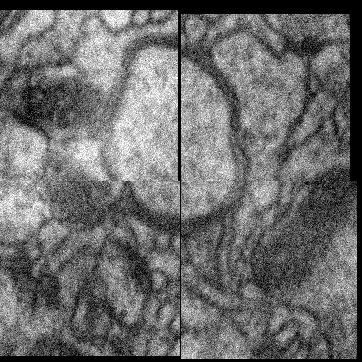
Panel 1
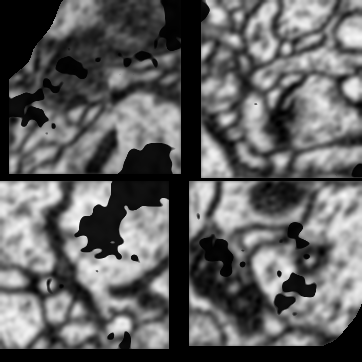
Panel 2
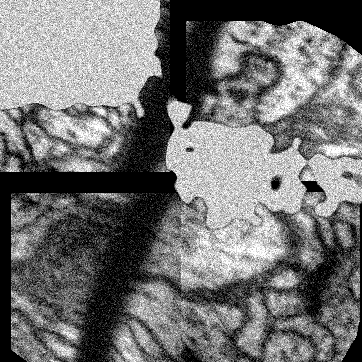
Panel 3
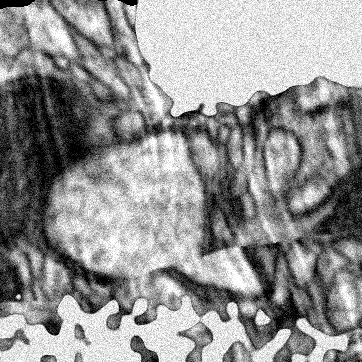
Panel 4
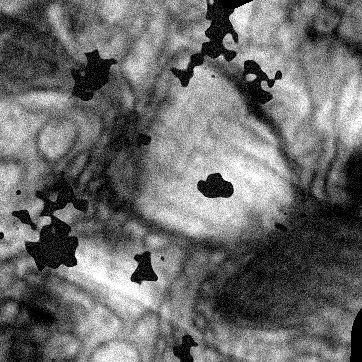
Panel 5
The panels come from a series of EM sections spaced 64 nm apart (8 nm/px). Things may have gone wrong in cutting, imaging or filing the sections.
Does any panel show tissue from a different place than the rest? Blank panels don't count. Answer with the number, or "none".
none

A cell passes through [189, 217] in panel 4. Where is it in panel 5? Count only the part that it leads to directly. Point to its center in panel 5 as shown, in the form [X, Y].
[214, 163]

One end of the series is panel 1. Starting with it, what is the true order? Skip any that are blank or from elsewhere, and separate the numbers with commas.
1, 2, 3, 5, 4

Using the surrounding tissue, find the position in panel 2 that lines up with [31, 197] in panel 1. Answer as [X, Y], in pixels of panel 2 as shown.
[328, 213]

